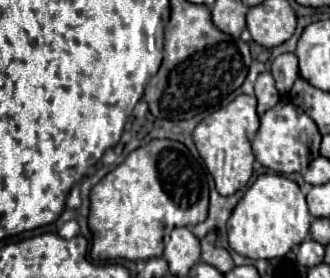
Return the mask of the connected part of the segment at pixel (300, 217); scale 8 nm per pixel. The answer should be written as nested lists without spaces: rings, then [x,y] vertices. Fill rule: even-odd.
[[[265,173],[255,179],[255,183],[235,205],[227,221],[229,245],[233,251],[249,259],[283,257],[309,235],[311,221],[313,217],[307,209],[305,195],[301,193],[299,185],[285,175]]]

